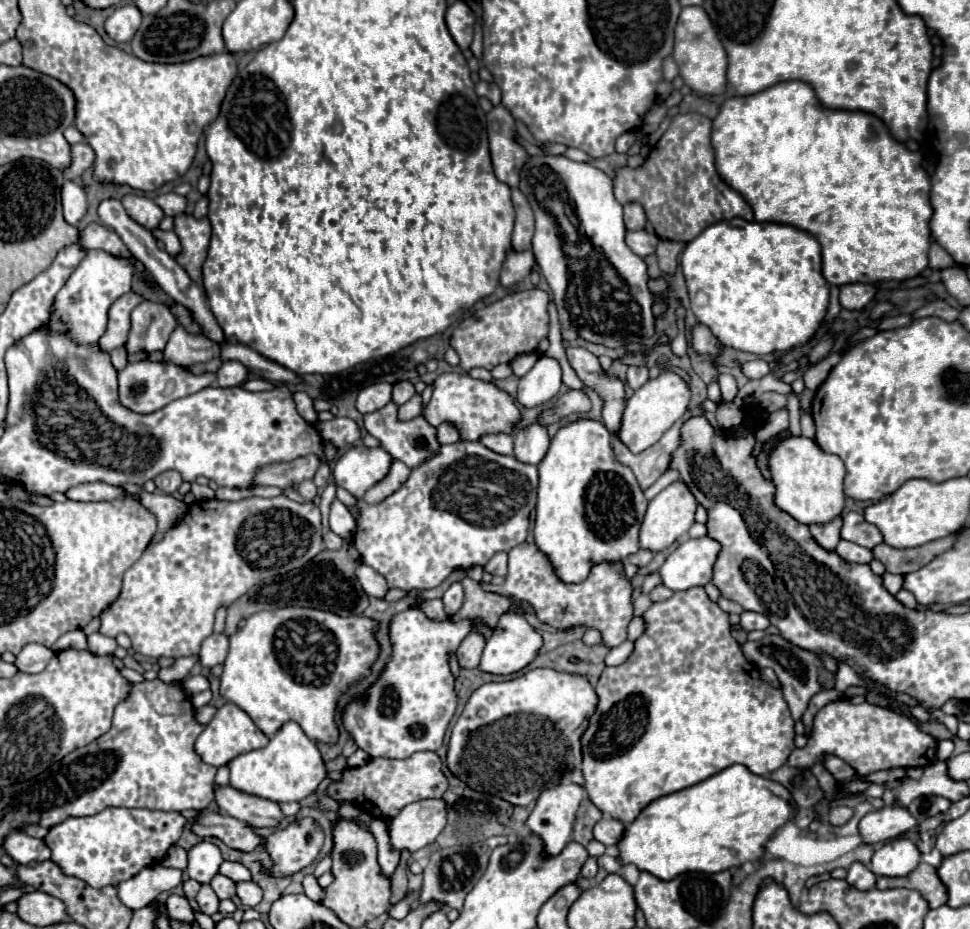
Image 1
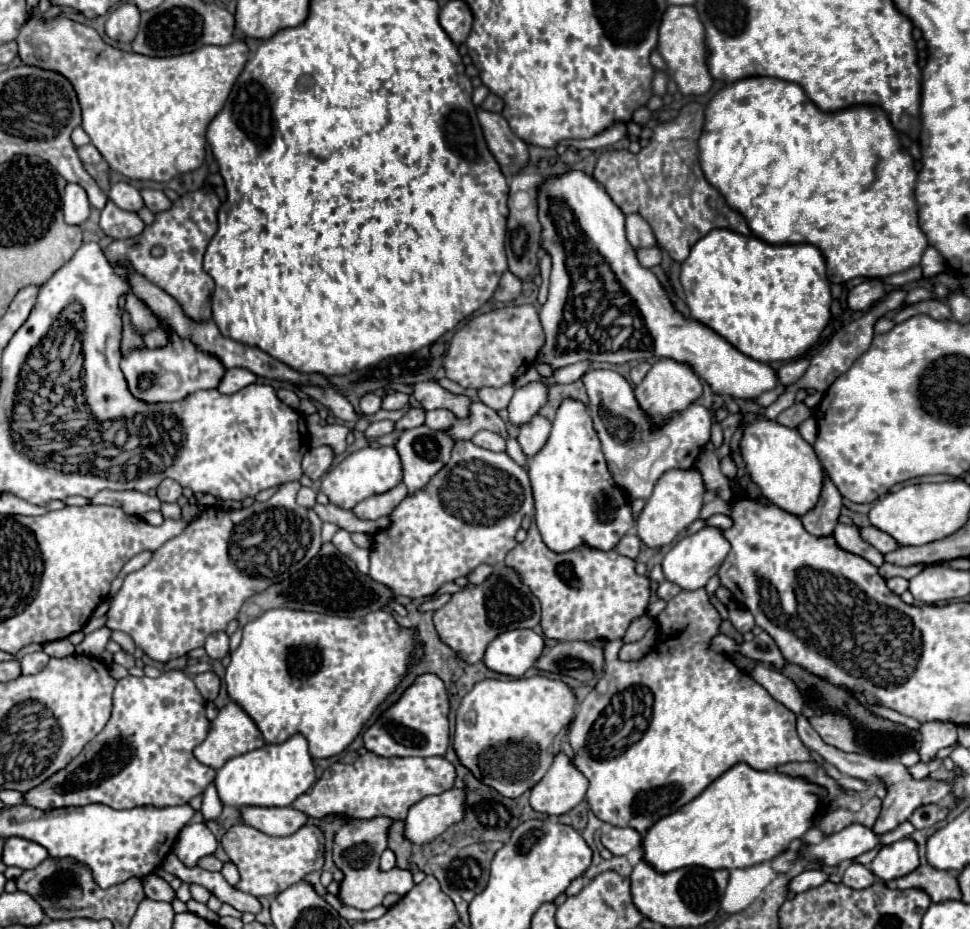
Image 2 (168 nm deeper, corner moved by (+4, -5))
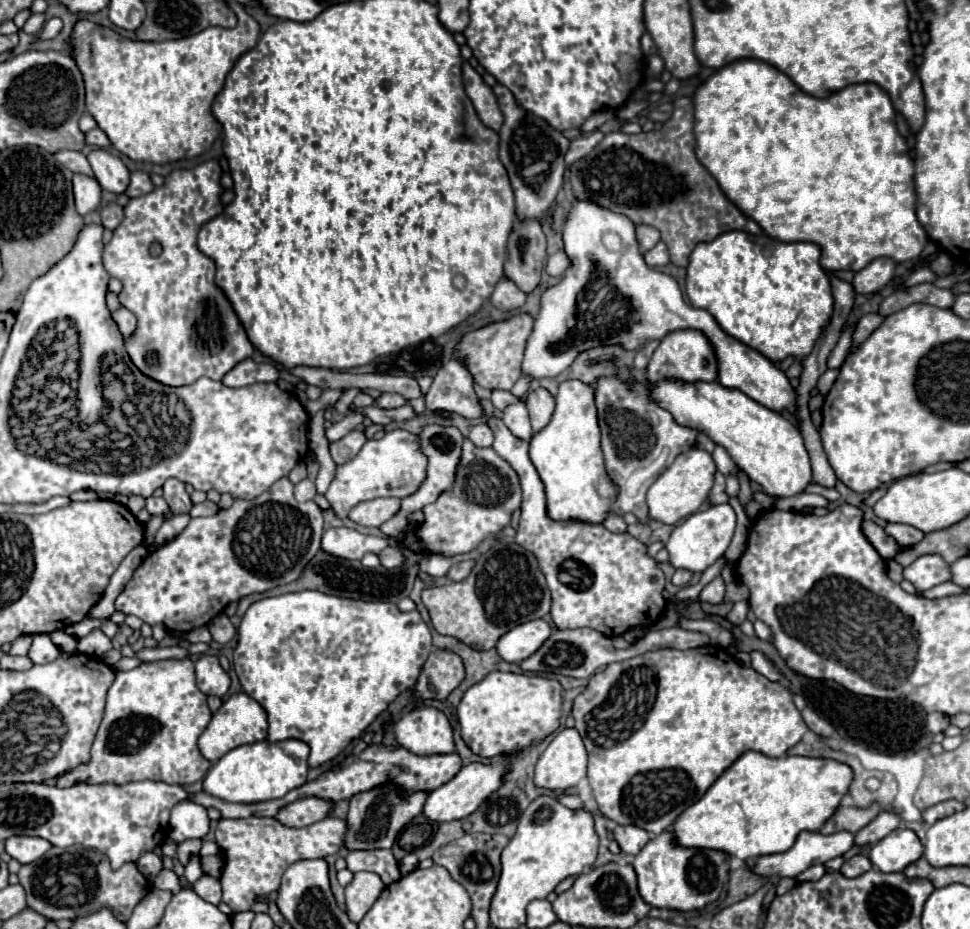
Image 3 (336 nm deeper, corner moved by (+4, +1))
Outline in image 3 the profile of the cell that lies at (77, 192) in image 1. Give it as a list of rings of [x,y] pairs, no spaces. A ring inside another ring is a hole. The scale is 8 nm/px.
[[[74,174],[72,186],[74,186],[74,204],[78,214],[84,216],[88,212],[94,212],[100,206],[102,188],[94,178],[88,178],[84,174]]]

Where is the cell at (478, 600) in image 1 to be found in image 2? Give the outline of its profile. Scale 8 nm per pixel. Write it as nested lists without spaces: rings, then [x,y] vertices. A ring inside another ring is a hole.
[[[494,566],[492,576],[484,584],[468,586],[450,596],[450,600],[438,608],[432,616],[436,632],[444,644],[448,644],[462,660],[476,664],[484,658],[488,644],[506,630],[536,628],[540,624],[540,602],[532,596],[530,588],[520,580],[520,574],[508,566]]]

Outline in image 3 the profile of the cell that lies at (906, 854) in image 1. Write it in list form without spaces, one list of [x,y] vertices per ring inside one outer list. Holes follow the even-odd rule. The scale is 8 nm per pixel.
[[[896,828],[872,846],[868,858],[882,872],[902,872],[908,864],[916,862],[922,852],[924,848],[912,830]]]

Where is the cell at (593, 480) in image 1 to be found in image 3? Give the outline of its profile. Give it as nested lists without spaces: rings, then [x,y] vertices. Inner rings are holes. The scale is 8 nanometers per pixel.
[[[580,380],[562,382],[550,424],[530,440],[530,460],[546,488],[548,518],[556,522],[580,520],[588,524],[600,524],[612,512],[610,500],[604,500],[596,494],[598,478],[606,470],[592,394],[592,386],[582,384]]]

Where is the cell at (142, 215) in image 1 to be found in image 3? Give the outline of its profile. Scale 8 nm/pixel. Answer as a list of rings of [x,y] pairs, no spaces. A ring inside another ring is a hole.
[[[94,148],[88,154],[88,162],[90,162],[90,166],[92,166],[92,170],[104,190],[114,192],[114,194],[126,192],[126,188],[130,184],[130,172],[118,156],[112,156],[106,150]]]

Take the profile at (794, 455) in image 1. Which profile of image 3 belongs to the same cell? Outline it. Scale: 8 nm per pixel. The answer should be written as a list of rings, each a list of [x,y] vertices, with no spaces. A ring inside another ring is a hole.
[[[658,382],[650,394],[664,406],[682,426],[706,432],[716,444],[724,446],[732,460],[758,482],[770,496],[798,496],[812,482],[812,466],[800,430],[778,412],[754,402],[738,390],[728,390],[718,382]]]

